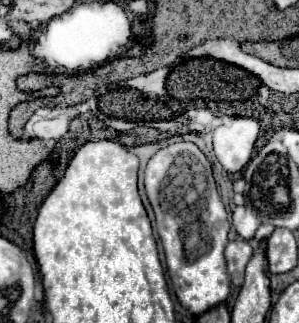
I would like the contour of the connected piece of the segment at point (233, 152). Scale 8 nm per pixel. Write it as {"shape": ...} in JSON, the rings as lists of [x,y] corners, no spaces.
{"shape":[[[232,117],[214,131],[214,153],[228,173],[242,171],[252,157],[258,137],[258,121],[250,117]]]}

